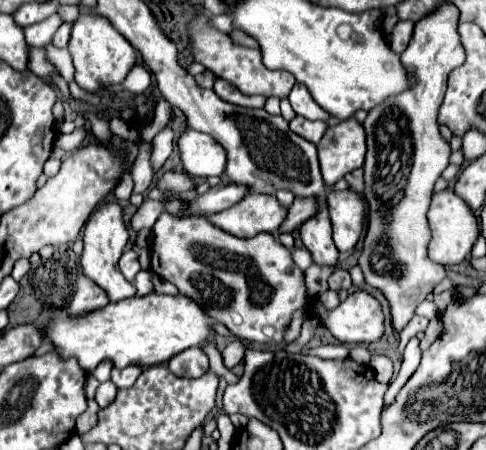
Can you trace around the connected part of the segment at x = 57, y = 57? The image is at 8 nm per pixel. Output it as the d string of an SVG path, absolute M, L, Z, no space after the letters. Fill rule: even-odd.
M48 44L44 50L46 50L46 60L62 74L62 78L64 80L72 80L74 78L74 66L72 66L70 54L54 48L52 44Z

